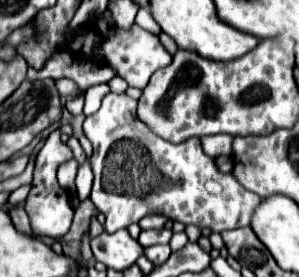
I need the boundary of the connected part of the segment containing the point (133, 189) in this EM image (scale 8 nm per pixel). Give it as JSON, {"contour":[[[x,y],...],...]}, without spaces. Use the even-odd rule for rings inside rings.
{"contour":[[[108,94],[102,100],[102,106],[96,114],[86,116],[84,134],[94,146],[94,154],[90,156],[90,166],[94,172],[94,186],[90,192],[90,200],[94,206],[106,216],[106,232],[116,232],[128,228],[132,222],[138,222],[146,214],[164,214],[182,224],[194,224],[198,228],[210,228],[212,232],[224,232],[232,228],[250,226],[250,216],[254,208],[262,202],[258,194],[242,188],[234,172],[220,172],[214,158],[210,158],[198,138],[190,138],[180,144],[172,144],[154,134],[146,124],[142,124],[136,116],[138,100],[128,94]],[[150,160],[158,174],[150,174]]]}

